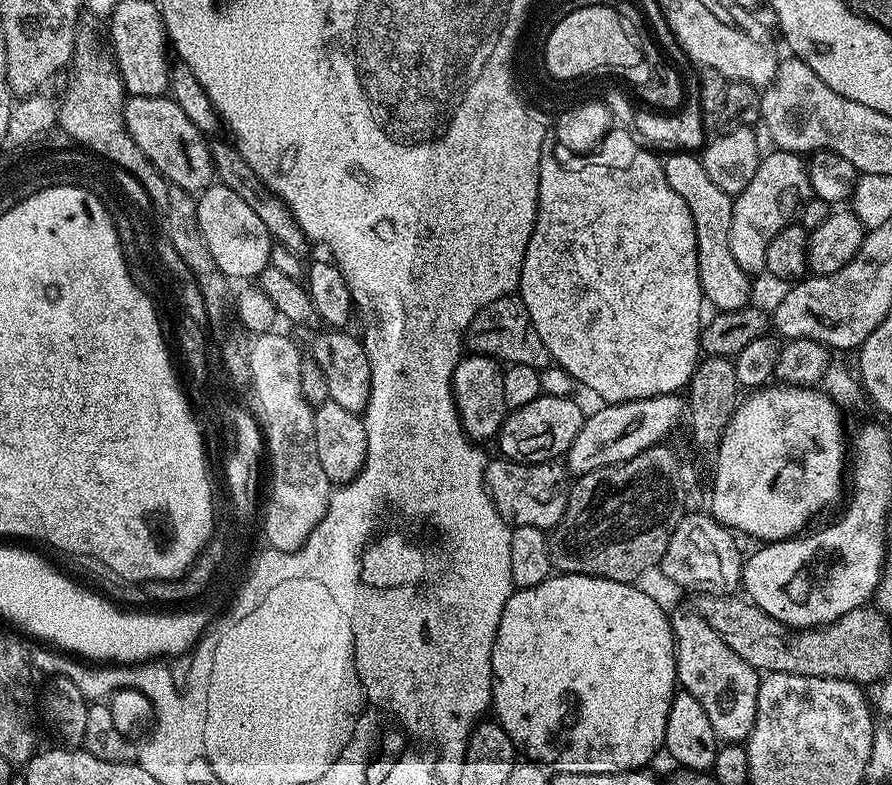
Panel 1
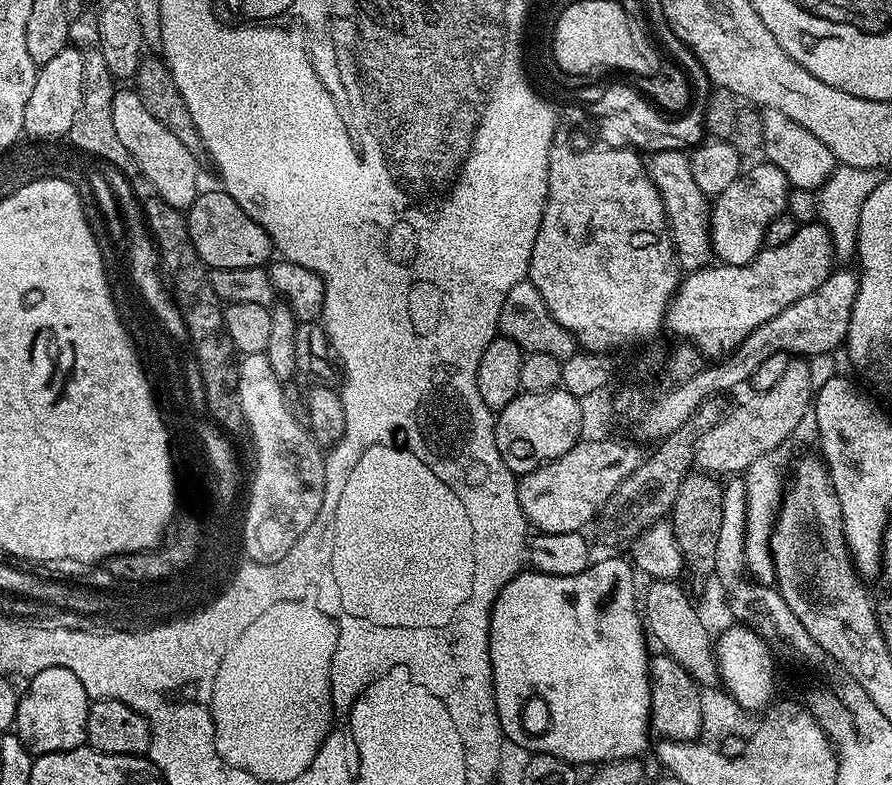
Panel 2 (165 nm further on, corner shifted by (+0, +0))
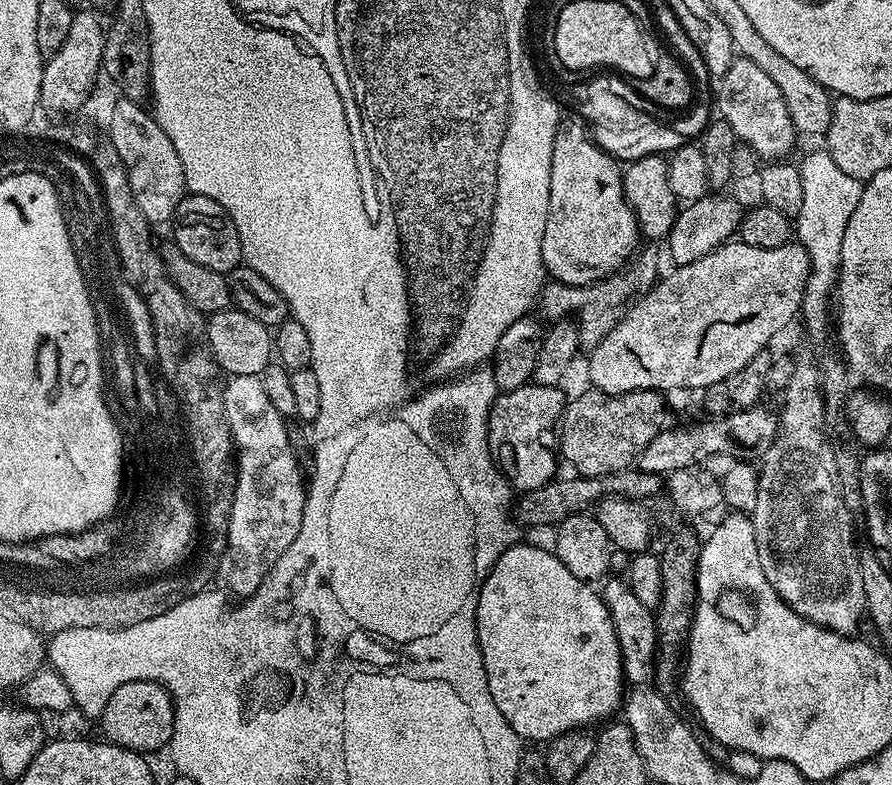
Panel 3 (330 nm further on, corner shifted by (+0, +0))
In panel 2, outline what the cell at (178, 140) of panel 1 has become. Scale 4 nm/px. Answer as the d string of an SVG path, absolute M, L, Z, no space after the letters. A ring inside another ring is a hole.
M124 86L117 90L112 109L118 139L122 141L122 146L126 146L126 150L130 150L142 174L146 174L146 178L154 182L154 190L158 190L158 194L167 204L187 210L196 201L201 187L201 165L194 154L190 154L190 150L186 150L186 146L182 146L182 142L178 142L178 138L174 138L174 134L170 134L170 130L166 130L166 126L162 126L162 122L158 122L158 118L154 118L150 110L146 110L146 106L142 106L142 98L138 98L131 87Z

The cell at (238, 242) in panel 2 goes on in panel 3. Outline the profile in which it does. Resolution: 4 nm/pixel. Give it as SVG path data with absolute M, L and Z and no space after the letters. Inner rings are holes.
M185 195L184 200L178 202L178 210L172 215L171 228L171 243L176 244L180 253L190 258L190 262L198 262L198 266L206 266L206 270L225 274L241 267L242 242L238 238L238 230L230 214L226 214L226 210L222 210L214 198Z

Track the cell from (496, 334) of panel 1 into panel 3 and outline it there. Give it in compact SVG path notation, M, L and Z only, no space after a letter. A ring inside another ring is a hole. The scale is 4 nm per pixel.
M640 250L619 272L611 272L609 276L595 284L581 286L545 283L540 289L538 309L540 308L541 314L548 319L548 322L574 318L574 323L580 330L581 349L591 350L598 346L598 342L602 342L602 338L606 338L606 334L610 334L610 330L614 330L614 326L618 326L618 322L622 322L628 309L656 285L661 272L655 254Z

